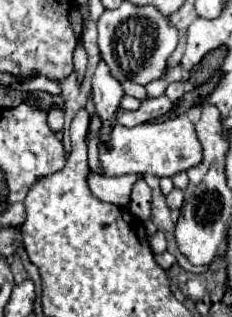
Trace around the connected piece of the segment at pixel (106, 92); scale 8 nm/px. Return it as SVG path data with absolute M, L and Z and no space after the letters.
M101 61L93 75L93 103L95 103L97 117L101 119L99 145L107 143L107 135L111 135L111 119L115 117L123 95L125 93L121 83L109 75L107 65Z

